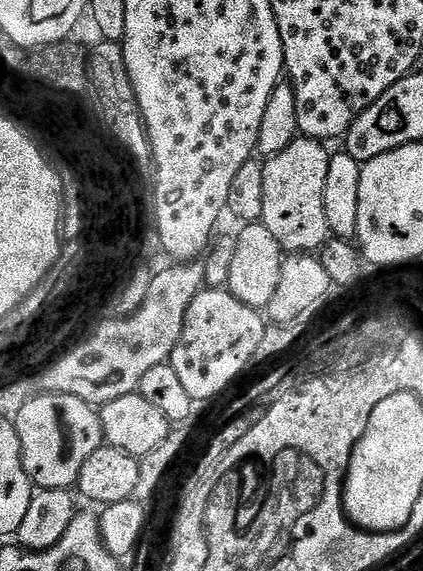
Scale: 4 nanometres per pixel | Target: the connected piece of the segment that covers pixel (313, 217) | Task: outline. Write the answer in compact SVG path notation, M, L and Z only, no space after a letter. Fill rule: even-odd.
M317 138L294 139L284 152L271 154L264 162L264 212L261 225L276 236L278 243L286 252L318 252L332 237L328 216L324 212L324 183L328 181L328 164L331 151L327 149Z

